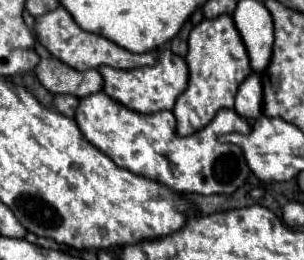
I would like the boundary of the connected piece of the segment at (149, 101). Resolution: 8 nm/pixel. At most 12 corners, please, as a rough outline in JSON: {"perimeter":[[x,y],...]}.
{"perimeter":[[169,48],[155,66],[99,66],[105,94],[143,114],[173,110],[187,62]]}

